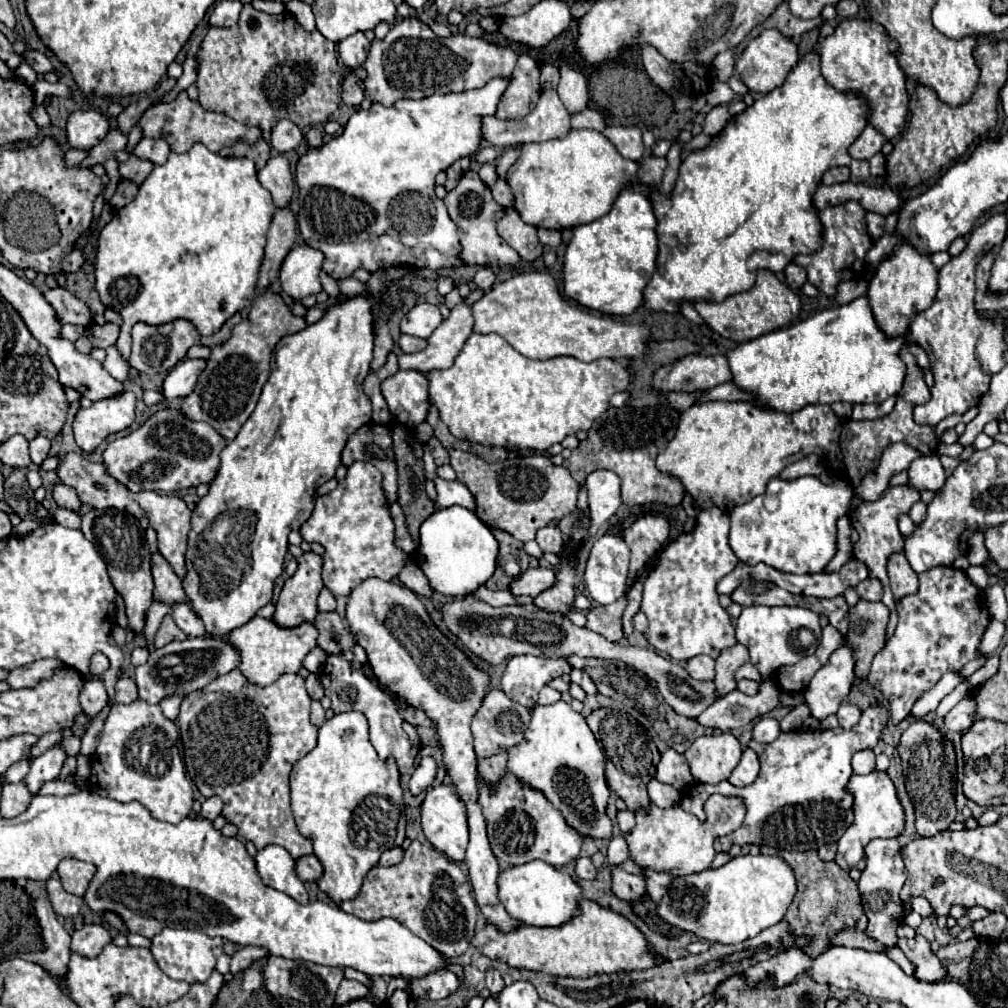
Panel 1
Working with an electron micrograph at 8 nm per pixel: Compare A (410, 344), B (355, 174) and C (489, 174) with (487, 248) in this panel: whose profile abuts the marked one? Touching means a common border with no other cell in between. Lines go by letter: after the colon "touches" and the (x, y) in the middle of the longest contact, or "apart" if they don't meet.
A: apart
B: touches (457, 231)
C: touches (482, 180)

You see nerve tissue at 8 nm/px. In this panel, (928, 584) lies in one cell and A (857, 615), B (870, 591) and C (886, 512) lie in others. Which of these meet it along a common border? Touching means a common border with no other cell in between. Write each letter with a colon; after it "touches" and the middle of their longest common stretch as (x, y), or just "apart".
A: touches (874, 657)
B: apart
C: touches (897, 621)

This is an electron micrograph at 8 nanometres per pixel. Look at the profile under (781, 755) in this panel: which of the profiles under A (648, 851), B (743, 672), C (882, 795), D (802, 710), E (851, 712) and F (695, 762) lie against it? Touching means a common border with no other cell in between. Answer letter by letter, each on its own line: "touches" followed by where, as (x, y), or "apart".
A: touches (742, 821)
B: apart
C: touches (851, 807)
D: touches (791, 730)
E: touches (854, 725)
F: touches (710, 783)

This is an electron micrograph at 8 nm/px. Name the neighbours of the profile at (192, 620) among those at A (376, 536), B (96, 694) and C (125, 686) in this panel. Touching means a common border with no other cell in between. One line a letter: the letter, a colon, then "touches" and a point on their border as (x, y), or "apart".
A: apart
B: apart
C: apart

